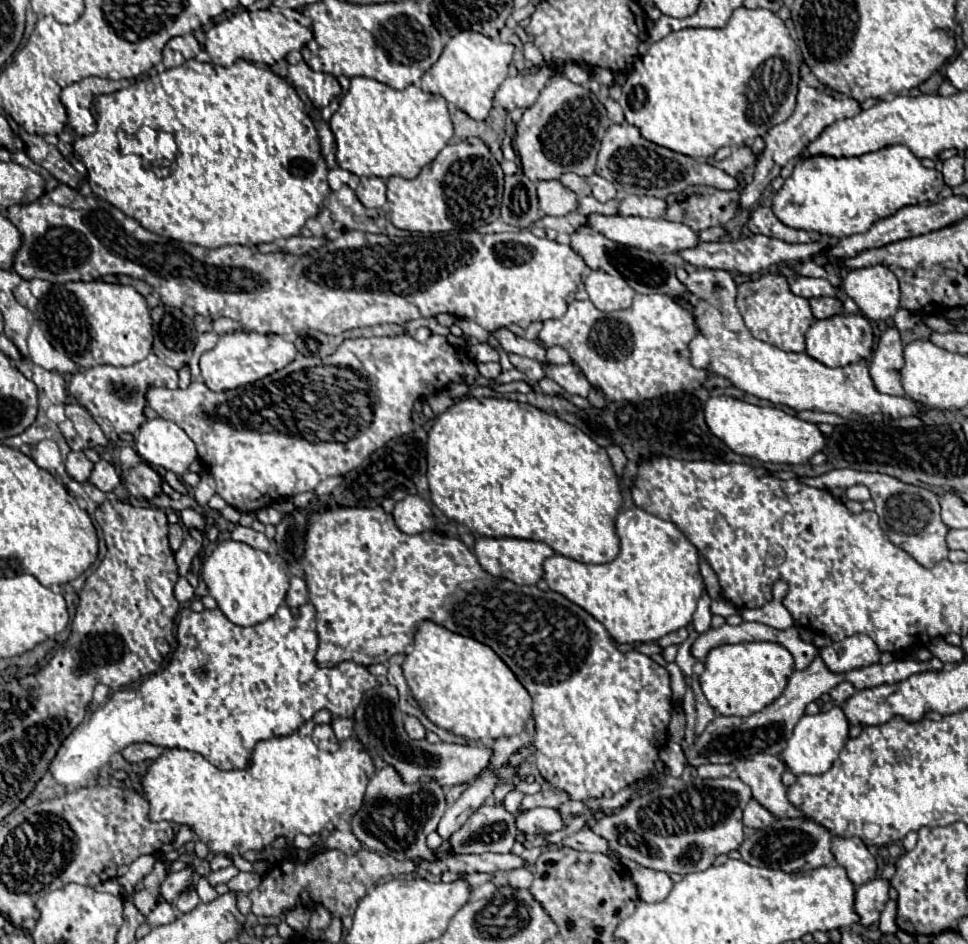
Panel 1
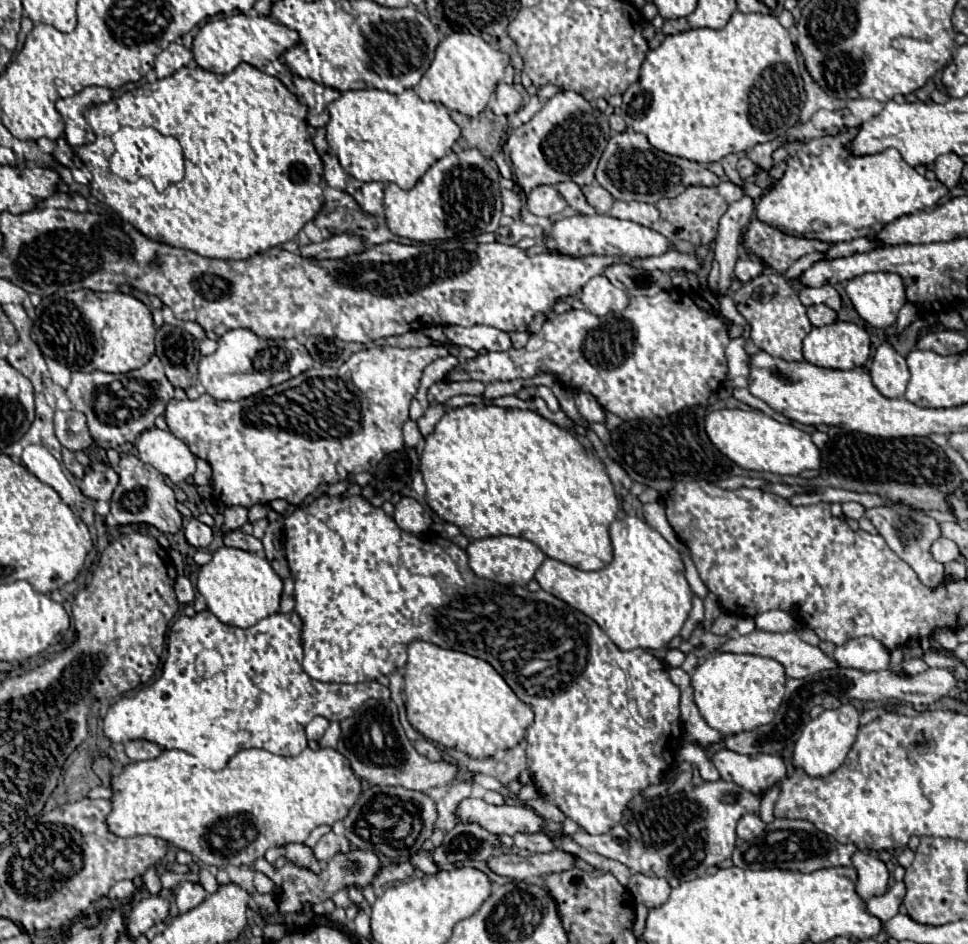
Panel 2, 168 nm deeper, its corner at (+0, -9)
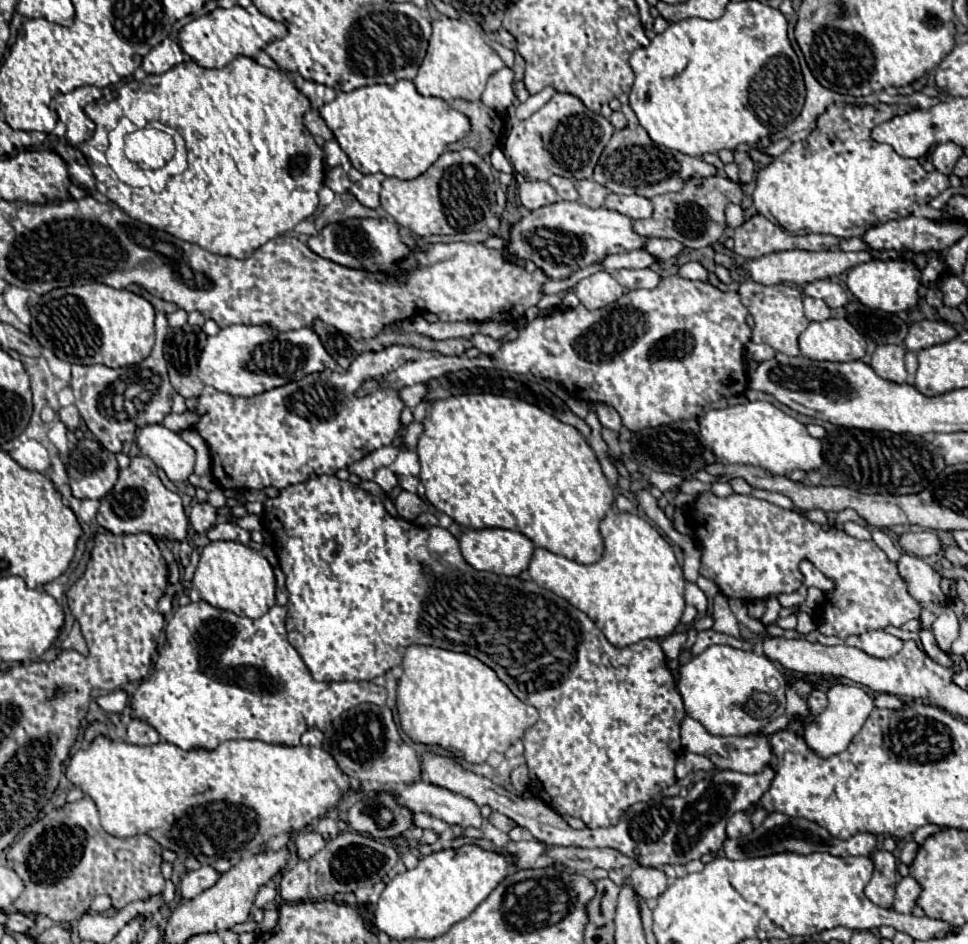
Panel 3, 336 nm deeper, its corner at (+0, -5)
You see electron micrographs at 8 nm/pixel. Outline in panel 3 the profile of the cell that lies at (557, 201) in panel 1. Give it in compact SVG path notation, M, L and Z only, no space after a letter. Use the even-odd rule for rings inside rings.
M522 181L518 185L518 197L520 197L522 205L530 211L558 201L556 191L546 181Z

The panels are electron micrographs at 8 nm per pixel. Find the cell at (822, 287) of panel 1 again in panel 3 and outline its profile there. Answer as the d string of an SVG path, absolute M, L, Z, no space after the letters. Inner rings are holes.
M828 279L808 283L808 285L806 285L806 289L804 289L804 295L822 299L830 309L844 307L844 305L846 305L846 301L848 301L848 299L846 299L846 291L842 289L842 285L832 283L832 281L828 281Z

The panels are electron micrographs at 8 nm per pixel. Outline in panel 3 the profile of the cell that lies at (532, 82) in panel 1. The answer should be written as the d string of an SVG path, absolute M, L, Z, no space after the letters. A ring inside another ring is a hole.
M502 67L496 71L486 85L486 91L482 93L482 103L492 109L506 109L514 101L514 89L512 89L514 71L510 67Z

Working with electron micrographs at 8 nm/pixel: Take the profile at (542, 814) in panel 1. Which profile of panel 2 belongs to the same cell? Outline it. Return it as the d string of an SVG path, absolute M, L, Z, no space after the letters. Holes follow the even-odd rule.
M464 799L458 807L460 821L474 821L496 835L516 833L542 833L546 831L544 819L524 805L488 805L482 799Z

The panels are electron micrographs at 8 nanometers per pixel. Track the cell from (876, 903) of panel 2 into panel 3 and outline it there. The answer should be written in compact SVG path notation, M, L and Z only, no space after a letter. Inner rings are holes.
M904 877L898 887L896 887L896 901L894 901L894 911L898 913L912 913L916 907L916 899L922 893L920 883L914 877Z

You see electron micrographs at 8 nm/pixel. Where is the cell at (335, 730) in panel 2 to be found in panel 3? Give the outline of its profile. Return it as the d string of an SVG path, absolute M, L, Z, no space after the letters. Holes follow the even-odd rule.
M310 729L310 731L306 731L304 735L302 735L302 745L316 745L316 747L320 747L322 745L322 731L318 731L318 729Z

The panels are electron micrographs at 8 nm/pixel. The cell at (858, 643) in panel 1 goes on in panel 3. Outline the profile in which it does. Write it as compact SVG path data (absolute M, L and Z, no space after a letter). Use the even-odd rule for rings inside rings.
M868 631L862 635L854 635L854 637L848 637L844 643L850 647L858 647L868 655L880 657L880 659L888 659L902 649L902 639L886 631Z

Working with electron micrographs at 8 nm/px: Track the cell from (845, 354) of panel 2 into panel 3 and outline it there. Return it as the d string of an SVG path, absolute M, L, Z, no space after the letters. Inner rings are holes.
M846 319L810 323L798 343L800 353L814 361L856 361L866 353L864 337Z

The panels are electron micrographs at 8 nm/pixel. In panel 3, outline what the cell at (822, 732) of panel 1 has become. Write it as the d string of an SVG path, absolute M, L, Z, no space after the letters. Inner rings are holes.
M836 683L826 691L826 695L828 695L828 707L804 729L804 739L806 739L808 747L814 749L820 757L830 757L830 755L842 753L848 747L848 743L852 741L852 737L862 729L864 721L868 719L870 711L874 709L872 697L862 687L856 687L856 685Z

